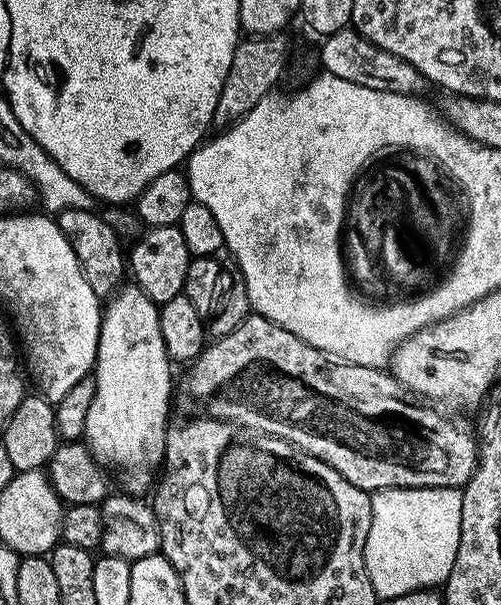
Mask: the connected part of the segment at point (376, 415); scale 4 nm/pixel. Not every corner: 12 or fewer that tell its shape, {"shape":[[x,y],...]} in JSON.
{"shape":[[257,313],[179,391],[371,493],[461,489],[469,429]]}

